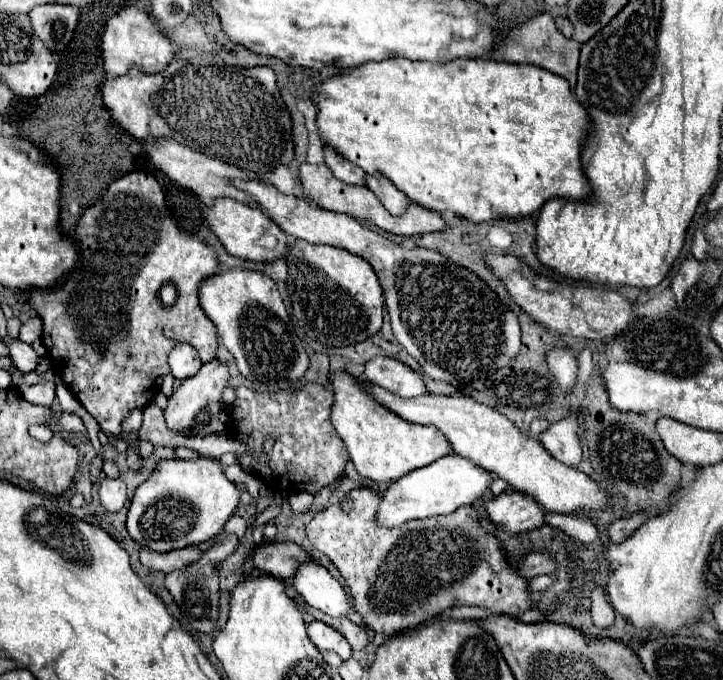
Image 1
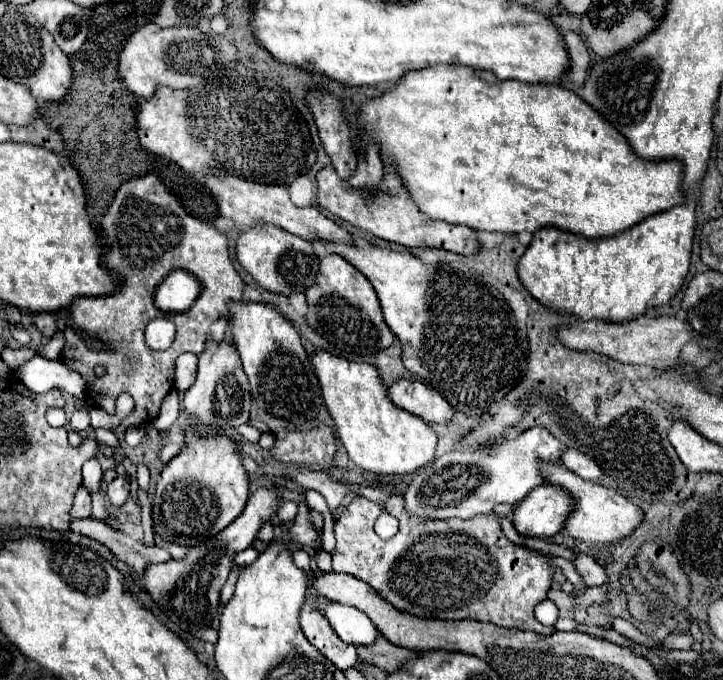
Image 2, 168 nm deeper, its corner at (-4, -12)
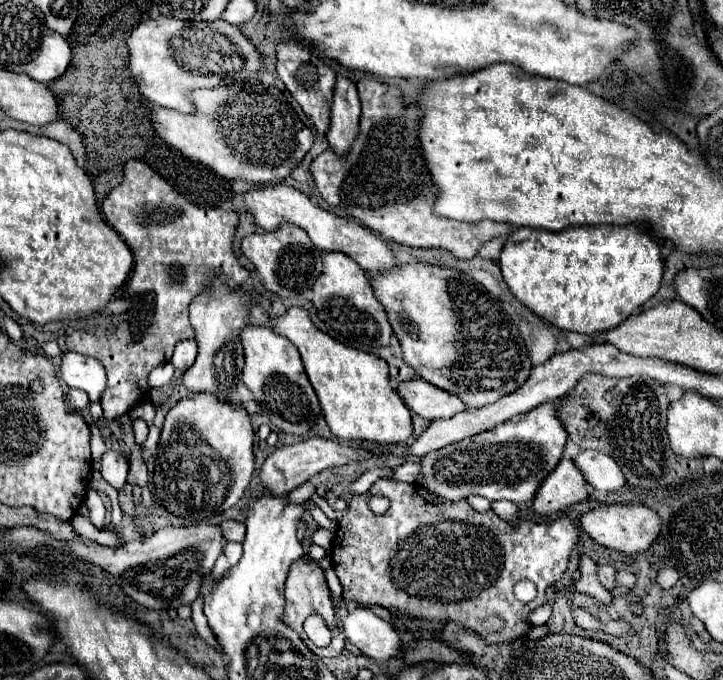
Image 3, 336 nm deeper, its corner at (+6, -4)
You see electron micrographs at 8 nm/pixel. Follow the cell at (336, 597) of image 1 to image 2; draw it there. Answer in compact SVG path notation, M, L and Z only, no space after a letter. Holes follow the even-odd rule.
M332 602L324 608L324 616L328 618L330 626L336 630L342 642L350 642L356 646L370 646L380 636L378 628L372 620L354 606L342 606Z

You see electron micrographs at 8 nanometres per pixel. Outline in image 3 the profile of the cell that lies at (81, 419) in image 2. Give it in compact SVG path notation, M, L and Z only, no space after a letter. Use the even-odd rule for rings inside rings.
M70 390L68 392L68 404L74 412L82 412L84 408L90 406L90 400L88 400L88 394L84 394L84 390Z

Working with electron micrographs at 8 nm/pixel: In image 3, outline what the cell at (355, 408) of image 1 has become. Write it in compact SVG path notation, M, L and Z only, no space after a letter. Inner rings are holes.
M290 308L278 316L274 332L288 338L300 352L306 374L318 394L324 418L340 440L372 444L402 444L414 436L412 414L388 384L388 364L368 352L352 350L320 332L304 308Z

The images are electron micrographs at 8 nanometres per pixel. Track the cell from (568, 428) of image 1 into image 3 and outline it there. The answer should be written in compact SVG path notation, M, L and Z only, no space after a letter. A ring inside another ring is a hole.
M582 450L578 456L572 458L576 468L582 472L586 482L594 488L596 494L616 492L624 488L626 480L620 466L606 454L596 450Z

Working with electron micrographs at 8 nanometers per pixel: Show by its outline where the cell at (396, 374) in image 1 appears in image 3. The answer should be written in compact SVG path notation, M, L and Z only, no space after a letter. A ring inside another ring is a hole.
M422 378L402 382L396 392L412 412L426 420L452 418L454 414L466 410L464 402L458 396L444 392L442 388L436 388Z

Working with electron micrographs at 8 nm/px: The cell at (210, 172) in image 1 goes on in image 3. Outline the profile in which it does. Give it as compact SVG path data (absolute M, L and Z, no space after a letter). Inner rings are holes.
M276 184L276 186L258 186L252 188L244 194L244 206L250 212L250 216L254 218L254 222L262 228L262 230L276 230L280 224L296 224L300 228L304 228L312 240L312 244L318 250L326 250L326 252L344 252L346 256L350 256L352 260L356 260L368 274L376 272L376 270L386 270L396 266L396 258L392 256L392 250L370 230L366 230L364 226L350 222L346 218L340 218L328 210L322 210L318 206L312 204L312 200L286 186L286 184Z

